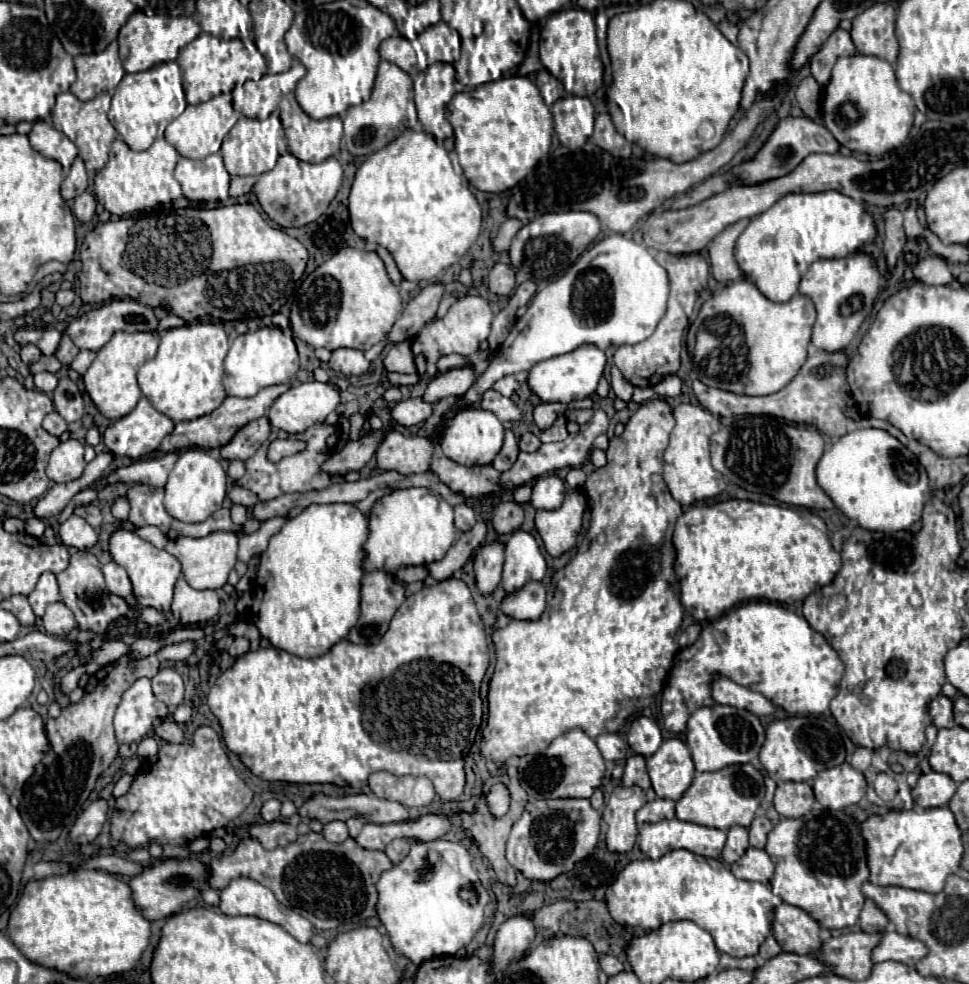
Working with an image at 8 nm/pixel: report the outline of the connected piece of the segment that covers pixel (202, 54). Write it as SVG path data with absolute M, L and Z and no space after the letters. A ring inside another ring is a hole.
M201 33L197 39L193 39L193 43L181 49L181 55L177 57L177 65L181 67L183 73L185 99L191 105L203 103L215 95L231 93L236 86L242 86L247 80L259 80L267 72L265 58L253 41L246 43L239 38L221 41L205 33Z

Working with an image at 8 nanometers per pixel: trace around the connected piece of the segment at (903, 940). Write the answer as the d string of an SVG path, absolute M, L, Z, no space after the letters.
M897 931L885 933L881 943L873 949L873 961L881 963L881 961L901 961L905 965L915 965L917 961L921 961L927 955L927 947L925 943L901 935Z

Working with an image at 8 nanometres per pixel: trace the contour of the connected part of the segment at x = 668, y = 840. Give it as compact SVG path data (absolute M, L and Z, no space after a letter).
M681 819L645 823L639 829L639 849L649 859L659 859L675 849L687 849L697 855L717 859L723 851L725 839L727 833L721 829L713 829Z

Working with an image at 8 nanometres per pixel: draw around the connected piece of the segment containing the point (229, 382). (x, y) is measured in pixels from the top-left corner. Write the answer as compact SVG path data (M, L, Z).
M263 327L237 335L225 357L225 377L223 385L227 395L233 397L253 397L263 387L289 383L299 371L299 355L293 343L292 333L279 327Z

